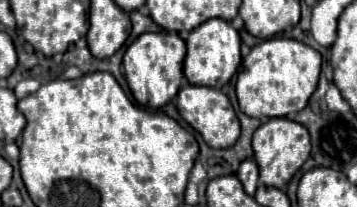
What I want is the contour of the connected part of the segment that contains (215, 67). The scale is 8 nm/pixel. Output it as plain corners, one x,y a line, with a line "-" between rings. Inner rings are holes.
208,19
196,29
190,31
186,39
186,59
184,59
184,75
192,85
206,85
214,89
222,89
240,65
240,35
238,31
224,19

